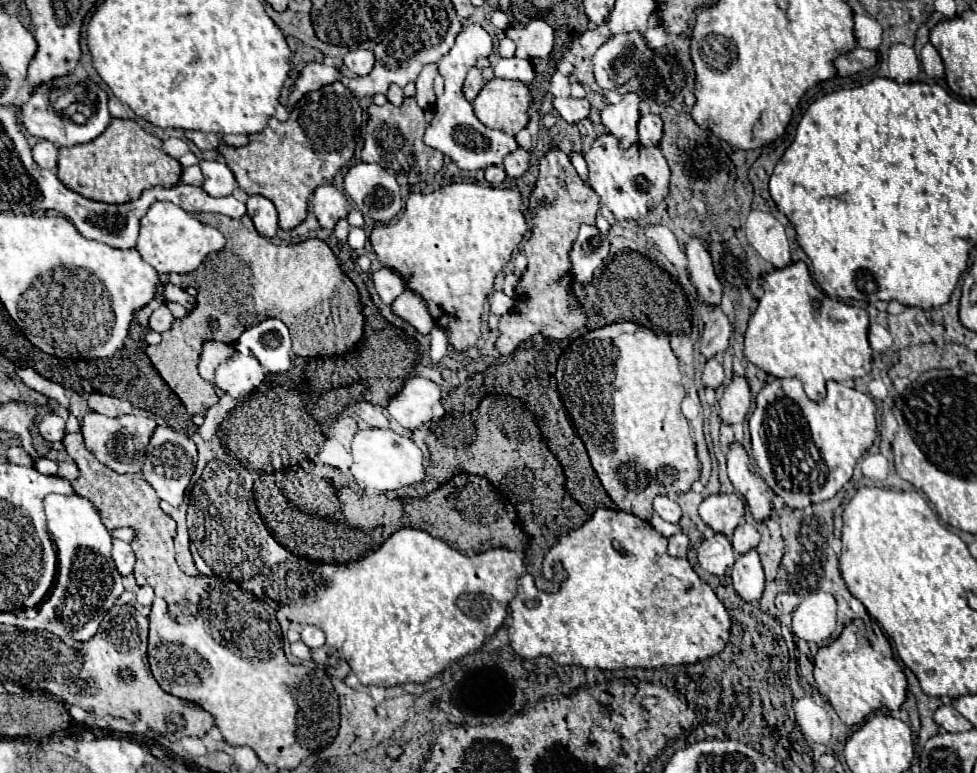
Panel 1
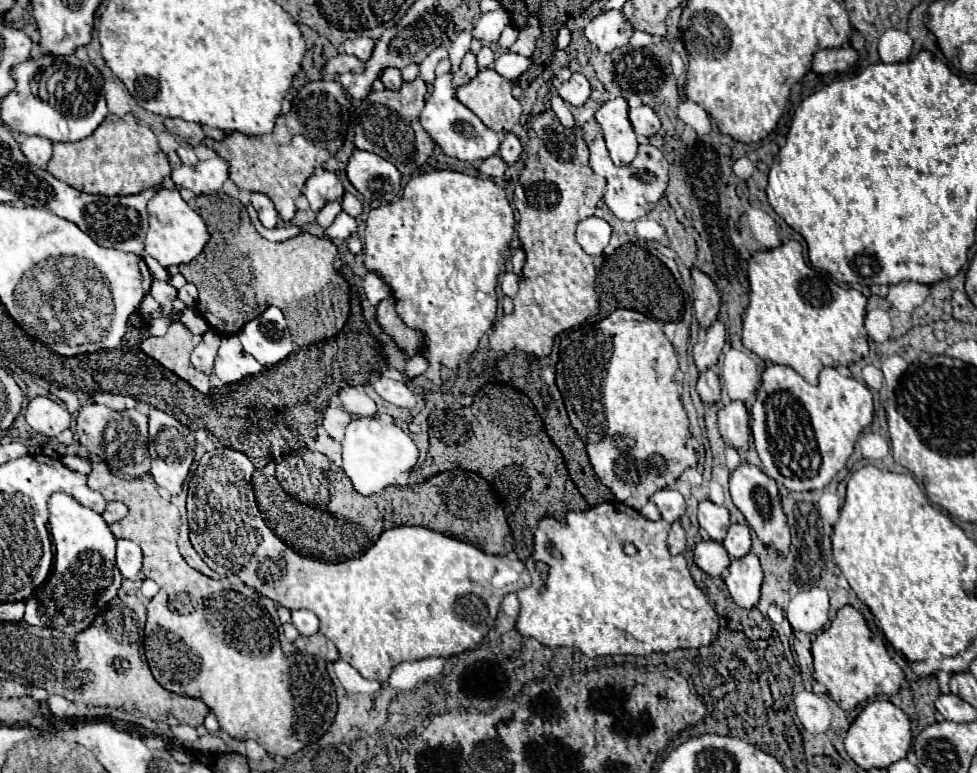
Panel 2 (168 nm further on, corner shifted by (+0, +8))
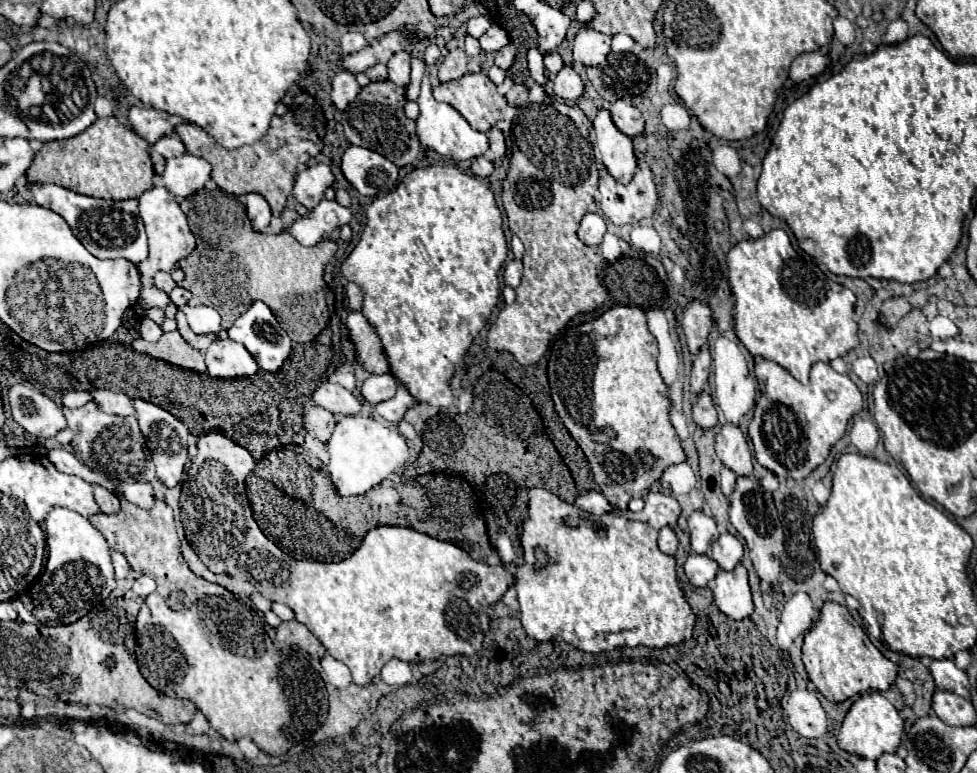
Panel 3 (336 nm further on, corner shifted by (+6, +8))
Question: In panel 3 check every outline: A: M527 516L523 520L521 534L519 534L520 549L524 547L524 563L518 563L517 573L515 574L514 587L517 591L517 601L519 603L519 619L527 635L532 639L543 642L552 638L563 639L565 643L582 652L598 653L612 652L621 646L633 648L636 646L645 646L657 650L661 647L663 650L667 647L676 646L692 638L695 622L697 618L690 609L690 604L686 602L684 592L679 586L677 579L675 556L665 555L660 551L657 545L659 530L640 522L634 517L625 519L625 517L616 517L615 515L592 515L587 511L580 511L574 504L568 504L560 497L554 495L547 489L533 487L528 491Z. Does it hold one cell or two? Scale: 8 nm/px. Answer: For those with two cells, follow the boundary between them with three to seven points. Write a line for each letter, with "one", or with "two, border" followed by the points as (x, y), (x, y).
A: one

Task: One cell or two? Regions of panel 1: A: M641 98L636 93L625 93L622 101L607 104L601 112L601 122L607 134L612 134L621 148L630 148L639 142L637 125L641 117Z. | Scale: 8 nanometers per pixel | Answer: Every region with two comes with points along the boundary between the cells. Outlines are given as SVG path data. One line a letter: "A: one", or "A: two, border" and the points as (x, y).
A: one

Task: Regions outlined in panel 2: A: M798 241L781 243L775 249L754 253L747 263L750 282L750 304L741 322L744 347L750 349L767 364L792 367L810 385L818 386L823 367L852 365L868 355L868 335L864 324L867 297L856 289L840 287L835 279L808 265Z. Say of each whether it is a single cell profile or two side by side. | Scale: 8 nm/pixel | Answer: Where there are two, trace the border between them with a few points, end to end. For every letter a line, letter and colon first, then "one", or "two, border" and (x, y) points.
A: one

